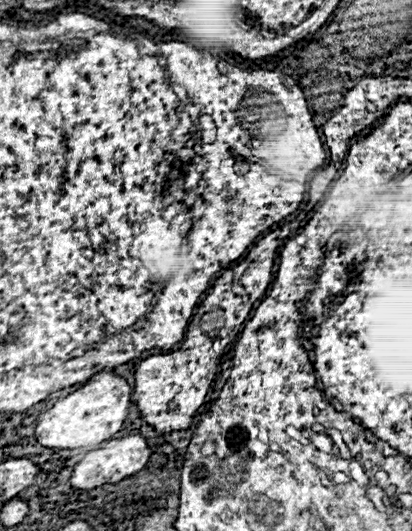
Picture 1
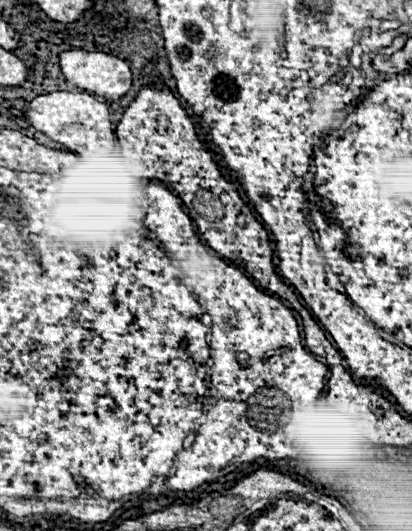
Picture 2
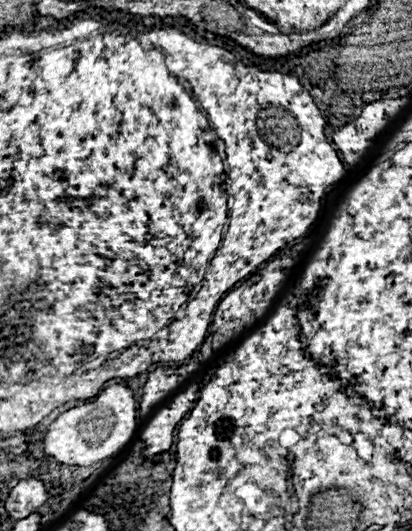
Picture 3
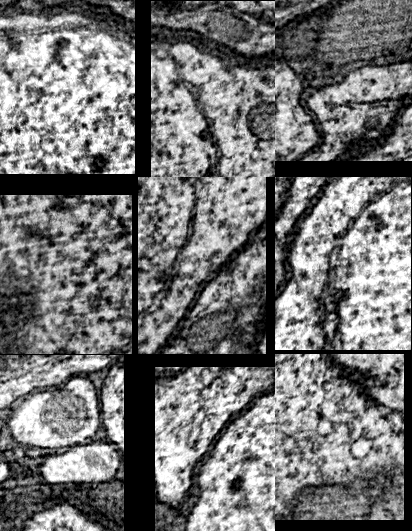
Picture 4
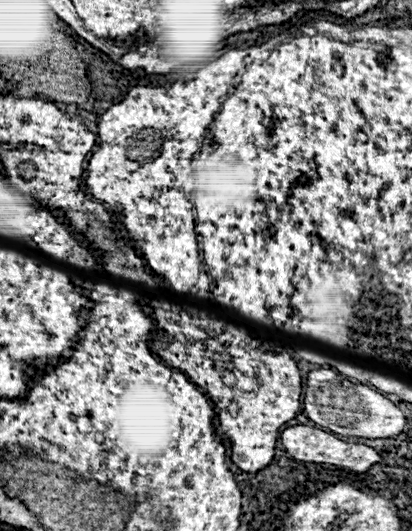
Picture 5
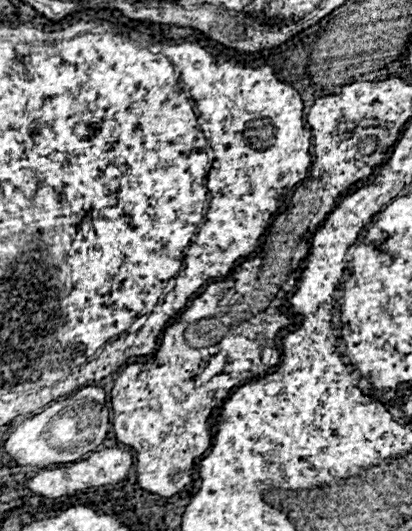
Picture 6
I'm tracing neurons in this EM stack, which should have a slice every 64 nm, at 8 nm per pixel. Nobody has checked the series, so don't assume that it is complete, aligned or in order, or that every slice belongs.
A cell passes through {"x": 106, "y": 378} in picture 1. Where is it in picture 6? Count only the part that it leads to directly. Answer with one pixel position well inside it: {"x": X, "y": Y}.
{"x": 66, "y": 431}

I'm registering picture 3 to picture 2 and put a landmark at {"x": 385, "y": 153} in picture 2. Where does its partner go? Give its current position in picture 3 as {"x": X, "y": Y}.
{"x": 379, "y": 351}

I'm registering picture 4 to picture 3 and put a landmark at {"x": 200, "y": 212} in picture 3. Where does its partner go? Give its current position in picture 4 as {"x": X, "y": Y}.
{"x": 166, "y": 195}

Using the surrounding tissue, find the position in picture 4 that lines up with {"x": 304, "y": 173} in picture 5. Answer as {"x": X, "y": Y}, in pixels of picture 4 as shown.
{"x": 101, "y": 160}

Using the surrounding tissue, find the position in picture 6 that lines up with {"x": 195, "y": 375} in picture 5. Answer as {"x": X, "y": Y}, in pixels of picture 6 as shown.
{"x": 227, "y": 384}

